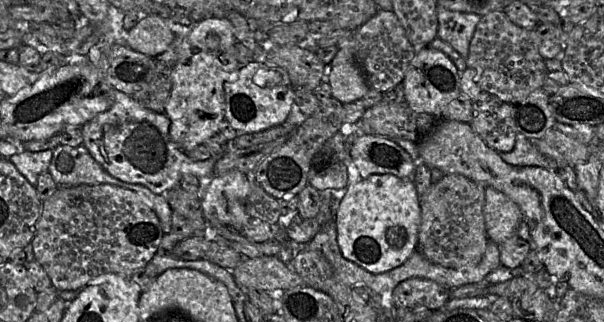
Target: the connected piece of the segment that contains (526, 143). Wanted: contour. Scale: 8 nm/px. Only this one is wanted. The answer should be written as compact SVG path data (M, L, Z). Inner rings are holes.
M517 133L515 146L510 152L500 153L501 159L509 165L515 167L542 167L557 171L562 166L558 166L555 161L542 154L537 148L535 141Z

